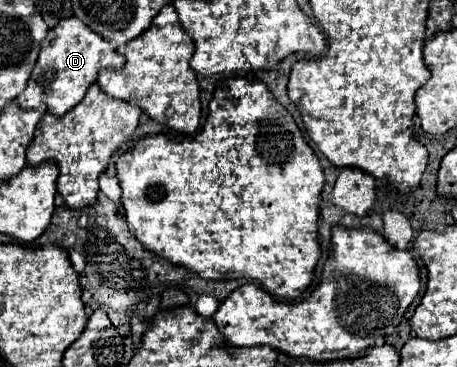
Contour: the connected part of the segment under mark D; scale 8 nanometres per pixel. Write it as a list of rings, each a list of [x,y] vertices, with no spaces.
[[[76,16],[60,20],[44,38],[38,62],[34,66],[34,70],[42,70],[40,84],[46,94],[44,102],[48,110],[56,116],[62,116],[72,110],[84,98],[86,90],[96,82],[98,66],[102,68],[102,64],[104,68],[118,70],[124,66],[124,56],[110,48],[110,44],[106,44],[106,40],[102,40],[102,36],[98,36],[94,30],[86,28],[86,24],[82,24],[82,20],[78,20]]]

